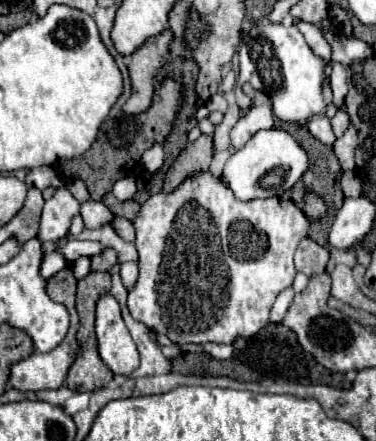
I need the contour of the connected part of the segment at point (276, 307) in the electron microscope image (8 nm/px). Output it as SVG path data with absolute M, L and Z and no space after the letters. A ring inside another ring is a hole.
M287 288L287 290L283 290L283 292L277 296L277 300L275 300L275 304L273 304L273 310L271 310L271 322L281 322L281 320L283 320L285 312L287 312L291 300L293 300L293 294L295 294L295 292L293 292L291 288Z

